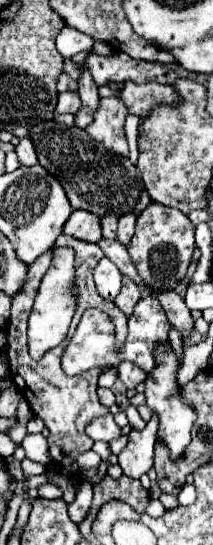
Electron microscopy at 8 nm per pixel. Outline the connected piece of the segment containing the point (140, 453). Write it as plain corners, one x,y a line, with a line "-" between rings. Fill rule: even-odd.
157,415
151,417
143,431
131,431
127,447
119,453
123,475
139,479
153,467
153,445
157,441

